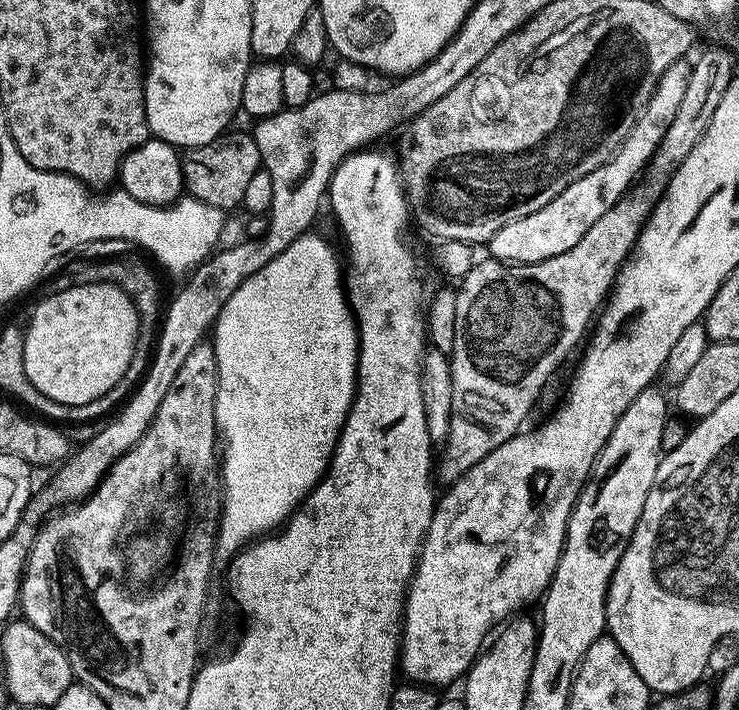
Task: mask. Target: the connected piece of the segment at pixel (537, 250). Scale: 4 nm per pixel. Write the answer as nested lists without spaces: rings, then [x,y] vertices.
[[[684,62],[671,64],[665,70],[656,92],[640,111],[634,130],[630,130],[626,142],[622,142],[611,160],[598,166],[598,170],[590,170],[586,178],[578,178],[578,182],[566,186],[566,190],[562,190],[558,198],[546,202],[542,210],[534,210],[534,214],[526,214],[526,218],[518,218],[502,226],[502,230],[498,230],[486,245],[487,251],[492,251],[489,252],[491,259],[502,260],[505,264],[533,264],[554,258],[554,254],[566,254],[570,246],[575,246],[582,234],[586,234],[586,230],[590,230],[590,226],[594,226],[594,222],[598,222],[598,218],[602,218],[602,214],[606,214],[606,210],[610,210],[610,206],[614,206],[637,183],[636,175],[643,173],[652,163],[652,155],[658,150],[666,130],[670,130],[674,114],[678,114],[688,70],[689,65]]]

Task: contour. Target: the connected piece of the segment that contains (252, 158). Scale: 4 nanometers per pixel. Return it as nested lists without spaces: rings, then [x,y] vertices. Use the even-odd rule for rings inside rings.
[[[229,130],[223,136],[214,138],[214,142],[206,142],[206,146],[187,149],[183,153],[180,165],[184,171],[187,195],[221,210],[236,207],[239,209],[243,205],[246,185],[262,168],[256,139],[247,131],[235,130]]]

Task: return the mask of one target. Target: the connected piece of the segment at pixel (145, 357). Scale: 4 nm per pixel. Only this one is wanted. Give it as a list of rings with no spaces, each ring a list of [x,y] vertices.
[[[100,260],[97,264],[84,264],[81,268],[76,268],[73,272],[68,272],[65,276],[60,276],[56,280],[55,287],[71,288],[74,284],[117,284],[122,288],[128,297],[134,302],[136,312],[140,315],[140,339],[136,342],[136,353],[128,367],[127,379],[132,382],[139,381],[144,373],[148,371],[150,363],[150,353],[154,348],[154,333],[162,320],[162,300],[160,304],[160,284],[156,281],[156,276],[144,264],[131,264],[128,260]]]

